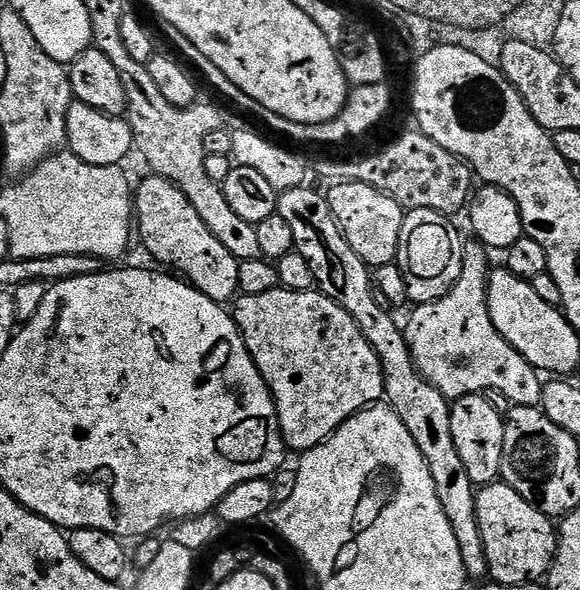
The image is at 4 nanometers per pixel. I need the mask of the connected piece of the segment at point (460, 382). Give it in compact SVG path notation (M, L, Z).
M471 239L464 244L463 262L461 263L461 275L457 283L441 299L433 303L415 305L412 308L411 318L405 321L405 336L407 345L411 348L411 357L419 369L419 374L428 381L441 395L448 399L461 397L474 397L483 395L487 389L501 391L512 406L533 405L538 406L543 387L544 378L540 370L535 369L517 352L510 343L502 337L493 327L493 319L489 315L487 306L487 269L488 250L478 241Z

